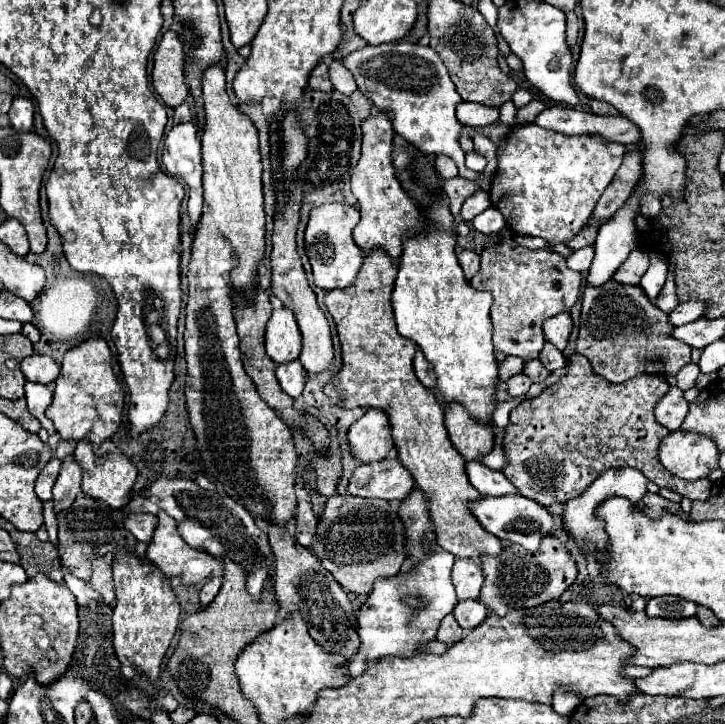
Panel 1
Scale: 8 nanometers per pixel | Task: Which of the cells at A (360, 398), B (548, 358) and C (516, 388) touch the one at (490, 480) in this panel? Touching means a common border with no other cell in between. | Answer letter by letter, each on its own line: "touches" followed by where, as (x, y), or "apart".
A: touches (471, 483)
B: apart
C: apart

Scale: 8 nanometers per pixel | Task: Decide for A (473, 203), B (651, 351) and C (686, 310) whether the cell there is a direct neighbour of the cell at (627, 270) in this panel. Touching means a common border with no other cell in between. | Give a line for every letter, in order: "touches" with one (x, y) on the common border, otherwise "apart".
A: apart
B: touches (625, 283)
C: apart

